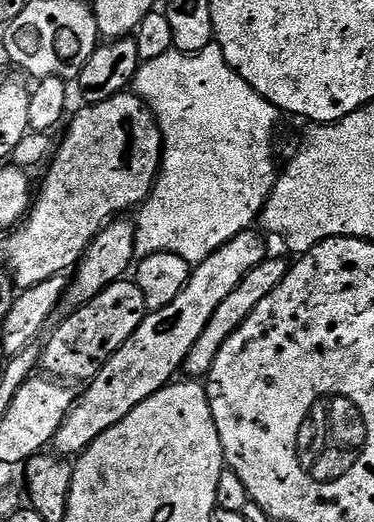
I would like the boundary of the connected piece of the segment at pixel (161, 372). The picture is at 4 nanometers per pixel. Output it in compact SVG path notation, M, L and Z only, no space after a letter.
M248 230L237 234L237 238L225 242L225 246L221 246L221 250L209 254L209 258L194 265L185 290L181 290L181 294L177 294L177 298L173 298L173 302L169 302L169 306L156 312L148 312L147 317L141 322L141 326L137 326L134 334L123 343L121 350L113 353L109 362L105 362L103 369L84 387L87 389L84 390L83 396L81 392L75 403L71 405L71 413L67 415L65 422L61 422L61 426L57 430L53 441L53 448L56 448L54 451L63 458L78 457L97 437L105 434L105 430L117 426L117 422L121 422L121 418L125 418L133 409L141 406L141 402L145 402L145 398L157 394L162 388L166 388L168 384L172 383L176 379L175 371L178 368L180 371L186 365L188 354L193 350L197 338L201 338L201 330L205 330L205 326L209 322L209 318L213 318L217 306L221 306L221 302L225 302L225 298L229 298L229 294L233 294L233 290L237 290L240 282L262 260L268 259L268 256L269 252L263 245L262 238L255 233L255 230Z

